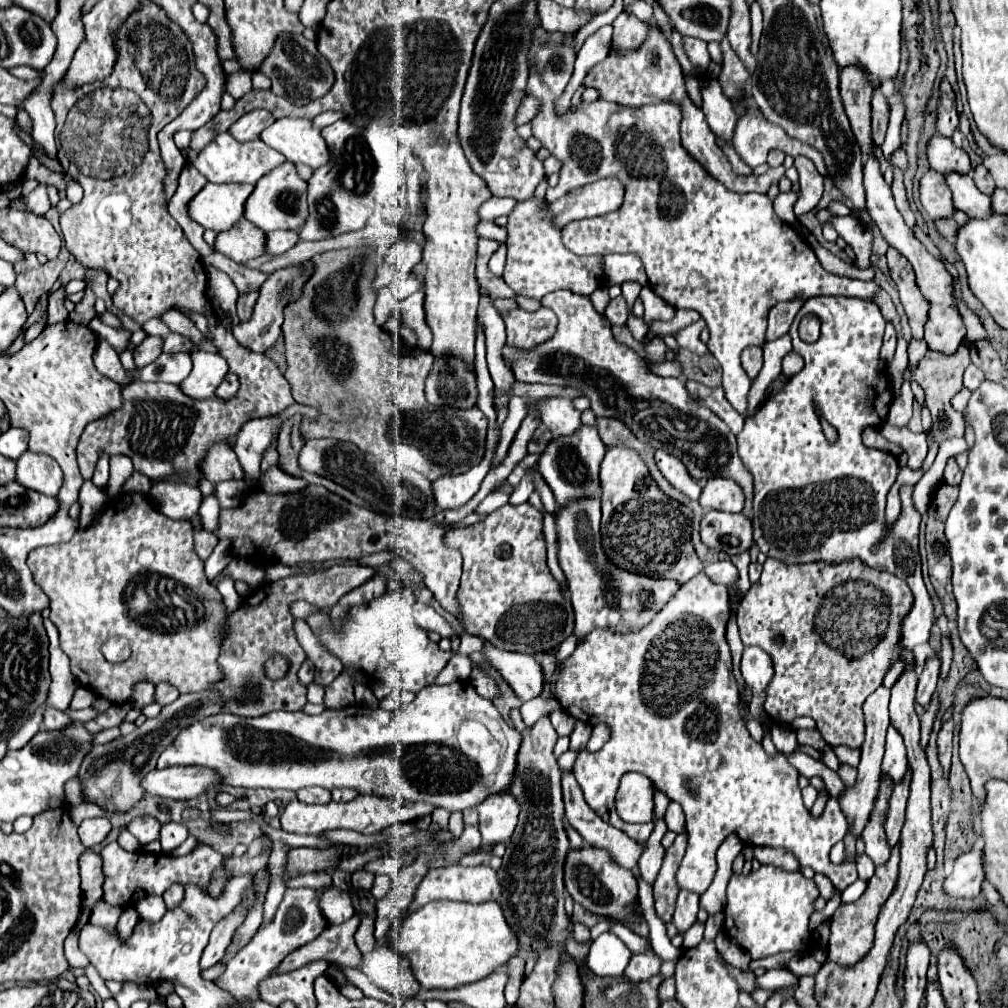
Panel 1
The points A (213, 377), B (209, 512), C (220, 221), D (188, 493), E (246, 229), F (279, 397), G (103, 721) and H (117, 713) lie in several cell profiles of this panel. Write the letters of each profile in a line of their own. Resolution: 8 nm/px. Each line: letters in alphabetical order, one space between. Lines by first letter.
A
B
C
D
E
F
G H

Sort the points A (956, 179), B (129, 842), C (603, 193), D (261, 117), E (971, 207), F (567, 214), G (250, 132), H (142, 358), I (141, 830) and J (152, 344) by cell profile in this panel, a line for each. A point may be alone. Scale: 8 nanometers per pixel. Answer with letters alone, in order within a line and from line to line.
A E
B
C F
D G
H J
I

